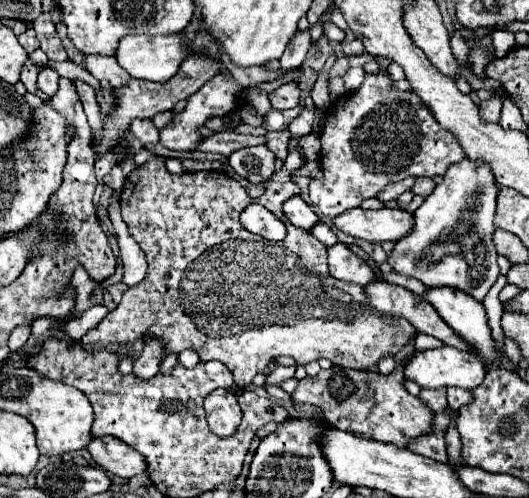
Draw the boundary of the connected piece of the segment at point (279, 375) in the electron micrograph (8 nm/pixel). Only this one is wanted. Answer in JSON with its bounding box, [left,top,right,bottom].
[268,365,296,385]

